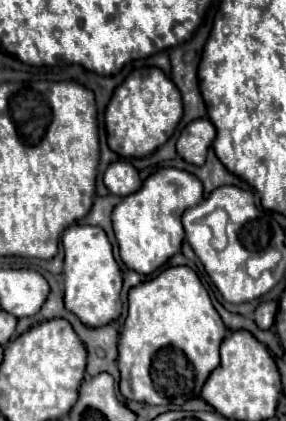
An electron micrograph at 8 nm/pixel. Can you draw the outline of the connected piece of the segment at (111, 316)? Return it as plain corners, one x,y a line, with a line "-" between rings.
72,224
64,230
64,306
74,312
82,324
98,328
116,320
122,312
122,272
114,260
112,244
98,226

